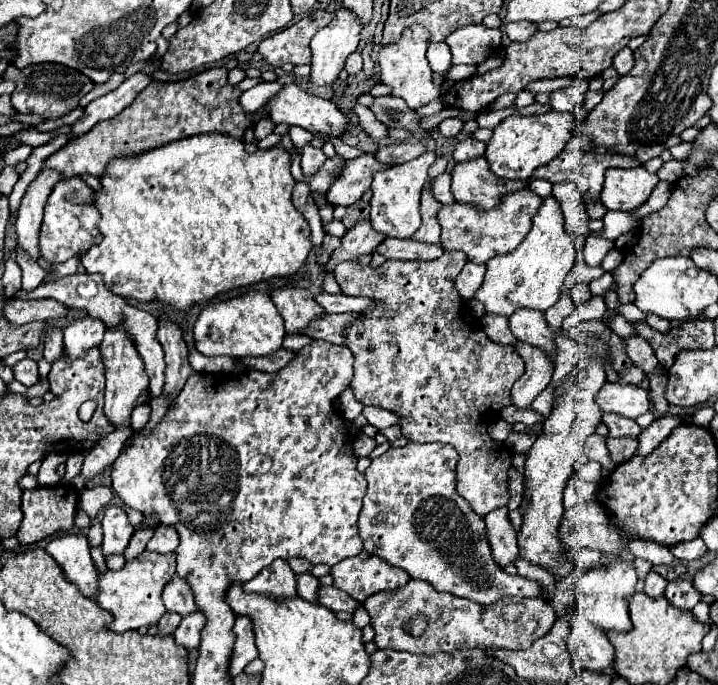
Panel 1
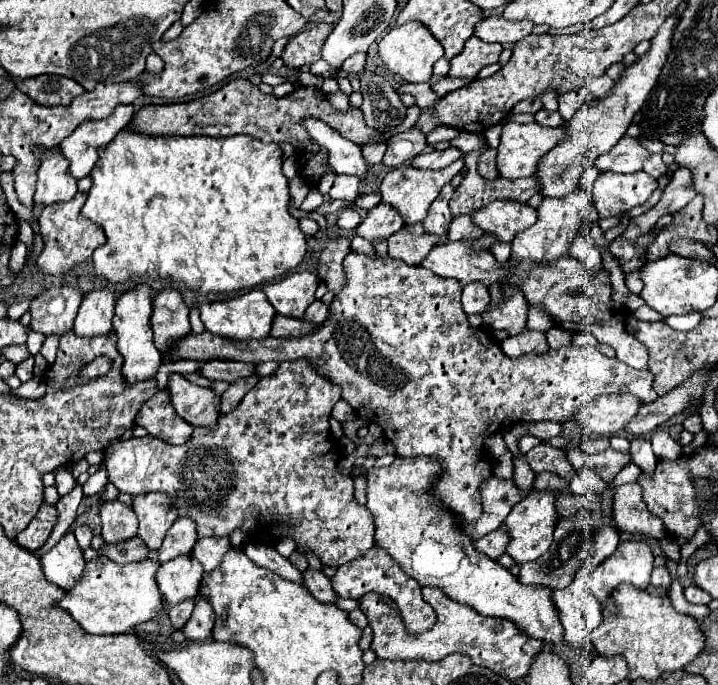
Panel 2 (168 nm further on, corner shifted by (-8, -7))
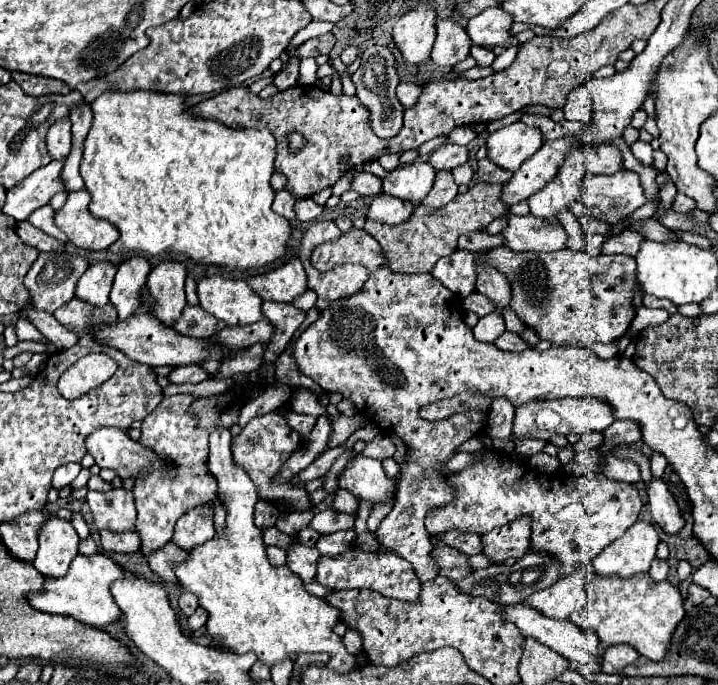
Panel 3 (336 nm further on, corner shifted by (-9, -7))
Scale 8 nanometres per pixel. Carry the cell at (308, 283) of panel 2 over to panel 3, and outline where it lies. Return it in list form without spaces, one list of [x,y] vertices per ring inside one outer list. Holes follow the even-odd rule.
[[[291,258],[283,266],[273,268],[265,274],[247,276],[245,282],[263,300],[275,302],[291,302],[293,298],[297,298],[307,290],[307,276],[303,264],[297,258]]]

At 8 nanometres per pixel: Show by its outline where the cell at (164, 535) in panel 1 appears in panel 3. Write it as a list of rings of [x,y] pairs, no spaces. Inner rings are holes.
[[[191,508],[179,518],[173,542],[189,552],[191,548],[203,544],[205,540],[211,540],[215,536],[213,516],[215,516],[213,508]]]

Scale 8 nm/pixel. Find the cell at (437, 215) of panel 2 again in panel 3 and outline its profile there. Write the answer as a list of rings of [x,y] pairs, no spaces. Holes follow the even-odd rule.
[[[437,170],[435,184],[429,192],[429,196],[423,198],[423,204],[429,208],[443,208],[457,196],[457,184],[449,170]]]

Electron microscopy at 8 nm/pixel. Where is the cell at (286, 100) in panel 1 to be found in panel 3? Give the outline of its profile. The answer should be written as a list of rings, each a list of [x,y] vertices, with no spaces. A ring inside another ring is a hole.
[[[361,172],[353,178],[353,190],[361,196],[377,196],[381,194],[381,180],[369,172]]]

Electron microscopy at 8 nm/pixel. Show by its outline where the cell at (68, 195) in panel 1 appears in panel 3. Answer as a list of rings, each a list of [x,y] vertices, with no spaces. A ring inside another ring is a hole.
[[[87,190],[69,192],[67,204],[57,210],[55,224],[77,248],[105,250],[119,238],[119,230],[111,222],[91,216],[89,200],[91,194]]]

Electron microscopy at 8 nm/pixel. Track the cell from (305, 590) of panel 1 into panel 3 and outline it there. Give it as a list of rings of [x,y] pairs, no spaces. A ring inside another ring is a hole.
[[[267,546],[267,558],[273,566],[285,566],[285,550],[277,546]]]

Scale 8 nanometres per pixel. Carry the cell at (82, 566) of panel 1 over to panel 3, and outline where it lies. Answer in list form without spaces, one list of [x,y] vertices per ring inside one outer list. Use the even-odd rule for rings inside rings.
[[[49,516],[43,528],[39,530],[39,550],[33,566],[51,578],[63,576],[71,560],[77,556],[79,536],[71,522],[57,516]]]

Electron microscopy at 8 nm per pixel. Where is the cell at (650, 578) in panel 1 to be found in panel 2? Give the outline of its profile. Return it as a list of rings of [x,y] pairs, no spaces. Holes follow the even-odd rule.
[[[664,566],[662,568],[654,568],[650,584],[656,586],[656,588],[666,588],[668,590],[670,584],[672,584],[672,578],[670,578],[670,574],[668,574],[668,570]]]

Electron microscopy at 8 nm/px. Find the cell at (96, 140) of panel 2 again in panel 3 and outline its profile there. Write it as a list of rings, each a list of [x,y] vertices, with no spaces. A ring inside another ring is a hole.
[[[49,162],[7,190],[3,214],[11,216],[15,222],[23,222],[35,208],[47,204],[57,192],[65,190],[59,178],[61,168],[63,162]]]

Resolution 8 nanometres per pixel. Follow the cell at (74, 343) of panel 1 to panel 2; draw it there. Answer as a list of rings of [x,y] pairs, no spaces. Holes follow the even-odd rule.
[[[94,290],[84,296],[76,322],[74,334],[76,336],[108,336],[112,332],[112,318],[114,318],[114,290]]]

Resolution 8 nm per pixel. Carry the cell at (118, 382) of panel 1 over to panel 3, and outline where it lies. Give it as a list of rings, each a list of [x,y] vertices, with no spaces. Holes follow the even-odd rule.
[[[133,256],[119,264],[111,288],[111,304],[117,308],[119,318],[129,318],[141,304],[141,288],[147,282],[151,266],[143,256]]]

